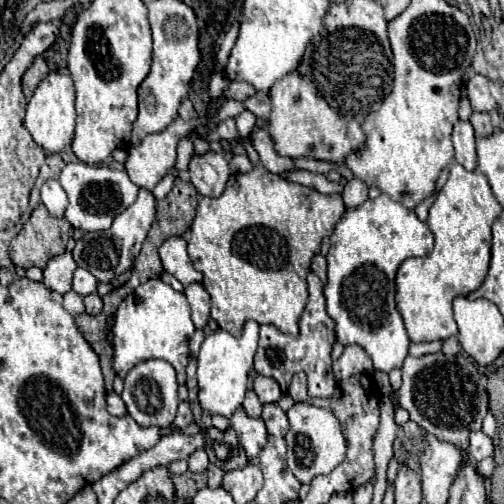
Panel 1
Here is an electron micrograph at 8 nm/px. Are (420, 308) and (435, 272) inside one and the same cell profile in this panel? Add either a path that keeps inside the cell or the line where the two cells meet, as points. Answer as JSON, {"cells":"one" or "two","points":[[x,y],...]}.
{"cells":"one","points":[[418,299]]}

